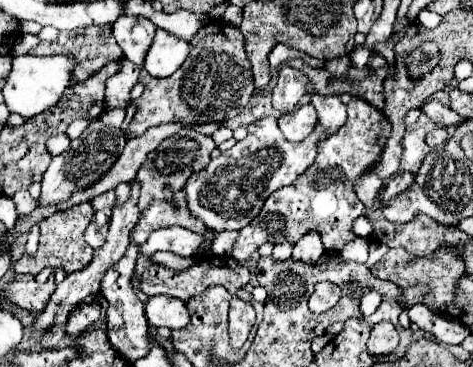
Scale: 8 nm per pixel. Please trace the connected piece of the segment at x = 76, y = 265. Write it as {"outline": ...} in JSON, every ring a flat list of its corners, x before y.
{"outline":[[80,203,76,207,64,209,40,223,40,247,36,255,24,255,16,265,16,273,40,273,44,267,52,267,52,259,56,267,62,267,66,273,78,271,88,265,92,259,92,247,84,241,84,231,88,223,92,221,92,205,90,203]]}

